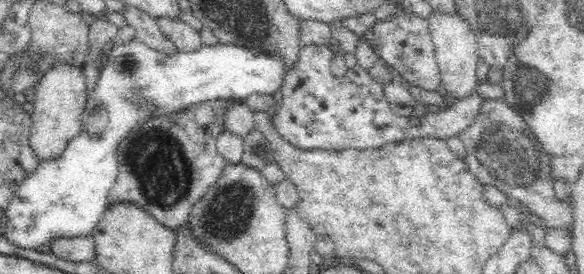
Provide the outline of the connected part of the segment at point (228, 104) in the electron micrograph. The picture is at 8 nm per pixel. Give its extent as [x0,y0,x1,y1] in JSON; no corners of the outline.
[219,98,255,139]

